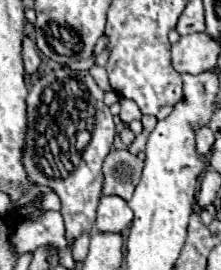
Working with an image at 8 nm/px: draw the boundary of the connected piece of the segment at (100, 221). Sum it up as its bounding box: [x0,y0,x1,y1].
[96,196,132,232]

